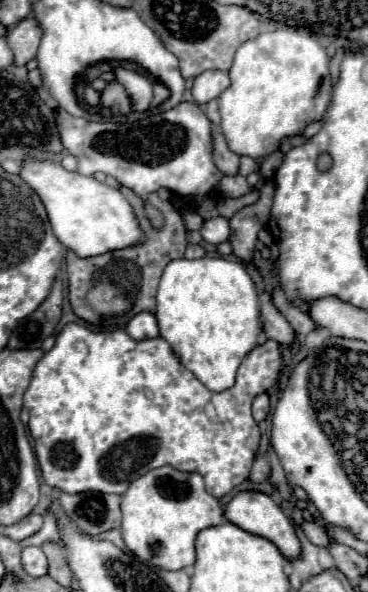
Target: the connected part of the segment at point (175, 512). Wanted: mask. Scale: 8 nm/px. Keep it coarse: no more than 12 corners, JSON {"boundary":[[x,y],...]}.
{"boundary":[[169,465],[123,493],[123,541],[143,561],[195,563],[225,523],[199,473]]}

